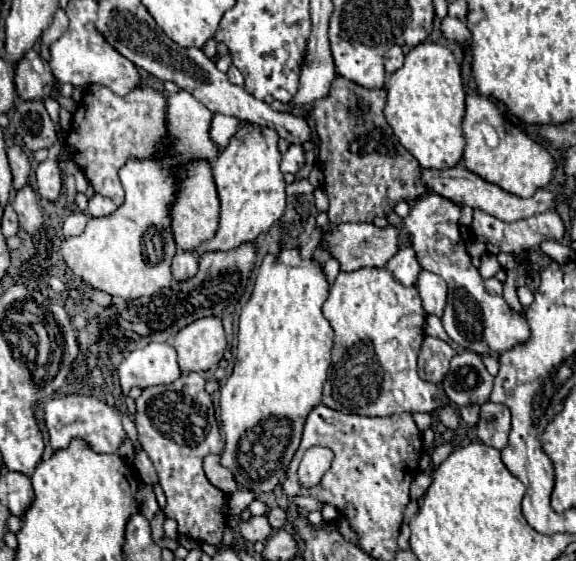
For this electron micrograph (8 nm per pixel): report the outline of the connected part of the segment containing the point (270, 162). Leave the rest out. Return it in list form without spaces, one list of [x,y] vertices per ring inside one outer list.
[[[246,124],[238,136],[234,136],[228,148],[212,164],[214,182],[220,196],[220,226],[214,238],[202,242],[194,254],[226,252],[244,242],[254,242],[260,234],[268,232],[286,208],[286,184],[280,172],[278,134],[270,128]]]

